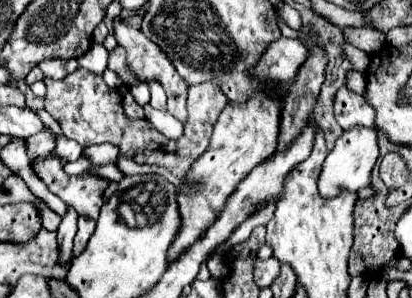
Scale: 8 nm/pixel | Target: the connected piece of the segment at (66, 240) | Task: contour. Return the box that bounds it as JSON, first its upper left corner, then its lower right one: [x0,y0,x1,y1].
[57,206,79,264]

